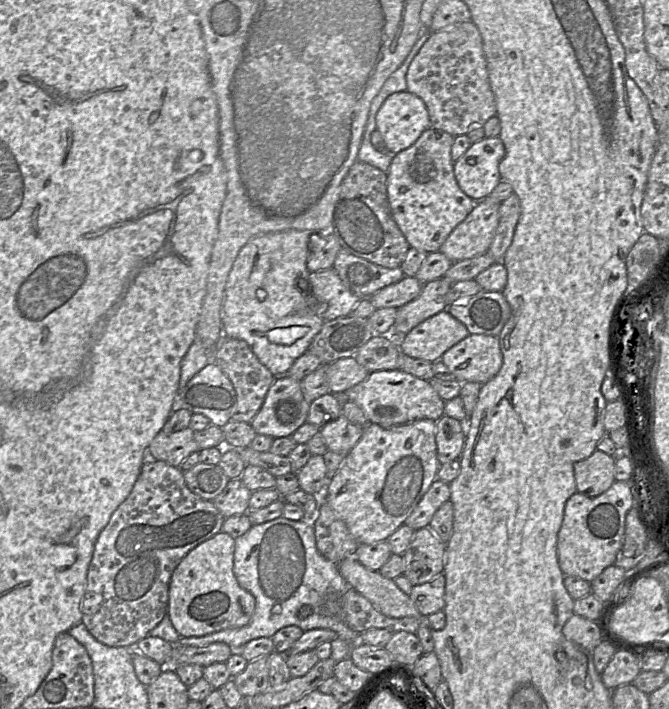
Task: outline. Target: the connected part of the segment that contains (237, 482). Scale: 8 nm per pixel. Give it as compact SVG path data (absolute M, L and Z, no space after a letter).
M240 478L231 479L212 502L220 513L228 518L248 512L251 494L252 491L243 484Z

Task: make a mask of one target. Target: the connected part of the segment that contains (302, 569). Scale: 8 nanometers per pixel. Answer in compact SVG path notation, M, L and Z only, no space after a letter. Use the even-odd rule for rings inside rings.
M284 517L253 525L245 534L235 539L233 573L242 588L250 592L256 601L255 610L250 622L239 628L226 629L204 636L181 637L174 628L169 615L151 630L149 636L159 637L174 645L205 647L216 642L223 642L239 651L244 645L257 638L271 638L278 630L286 626L297 626L304 632L312 629L329 629L351 645L358 644L359 635L344 622L320 614L320 607L327 594L345 594L352 587L345 581L338 570L338 564L327 560L316 547L314 527L310 520L293 521ZM303 605L310 605L313 613L305 618L298 617L298 610Z

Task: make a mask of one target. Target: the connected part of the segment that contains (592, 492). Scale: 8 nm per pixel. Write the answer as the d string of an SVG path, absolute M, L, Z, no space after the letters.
M595 450L588 458L574 465L574 478L577 492L596 497L604 493L614 478L615 457Z

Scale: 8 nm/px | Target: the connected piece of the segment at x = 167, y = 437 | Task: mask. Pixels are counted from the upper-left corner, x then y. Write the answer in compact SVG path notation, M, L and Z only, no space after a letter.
M189 427L173 433L161 430L148 446L148 460L164 461L179 467L191 453L200 450L194 439L194 431Z

